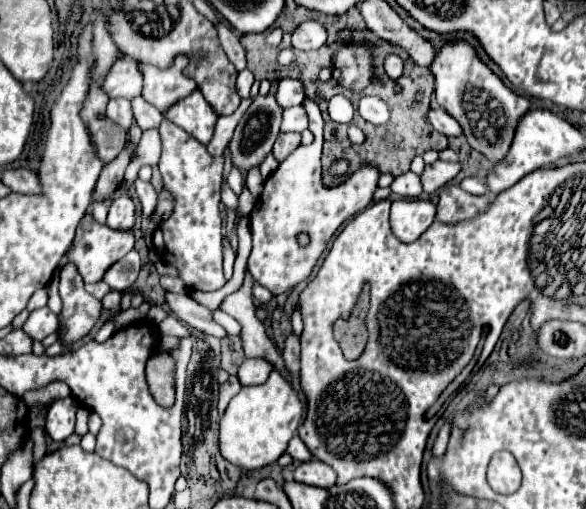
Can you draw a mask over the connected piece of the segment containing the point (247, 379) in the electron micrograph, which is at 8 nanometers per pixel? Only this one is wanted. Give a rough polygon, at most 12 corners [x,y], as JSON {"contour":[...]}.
{"contour":[[246,359],[238,369],[242,385],[262,385],[270,363]]}

